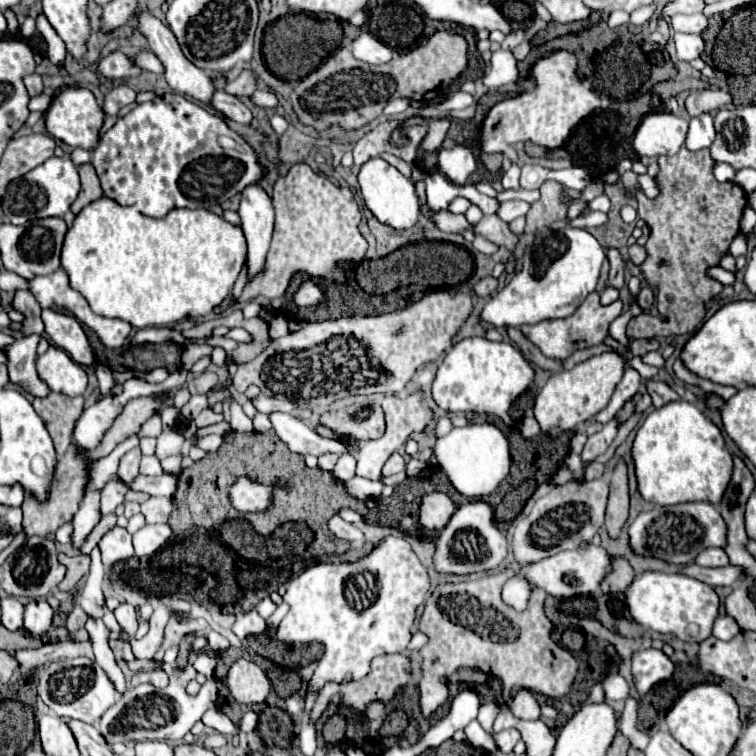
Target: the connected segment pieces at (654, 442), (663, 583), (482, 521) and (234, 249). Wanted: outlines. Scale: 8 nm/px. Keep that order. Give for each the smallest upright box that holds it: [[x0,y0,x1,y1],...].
[[632,399,732,505],[626,571,718,643],[434,501,508,575],[62,197,246,329]]

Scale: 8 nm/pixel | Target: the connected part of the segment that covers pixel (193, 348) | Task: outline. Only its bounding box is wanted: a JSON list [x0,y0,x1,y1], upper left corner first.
[182,345,212,369]

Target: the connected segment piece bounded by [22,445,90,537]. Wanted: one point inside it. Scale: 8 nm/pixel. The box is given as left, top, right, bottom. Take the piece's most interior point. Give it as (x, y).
(42, 519)

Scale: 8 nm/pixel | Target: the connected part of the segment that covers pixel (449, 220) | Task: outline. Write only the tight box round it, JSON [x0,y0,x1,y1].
[416,183,470,233]

